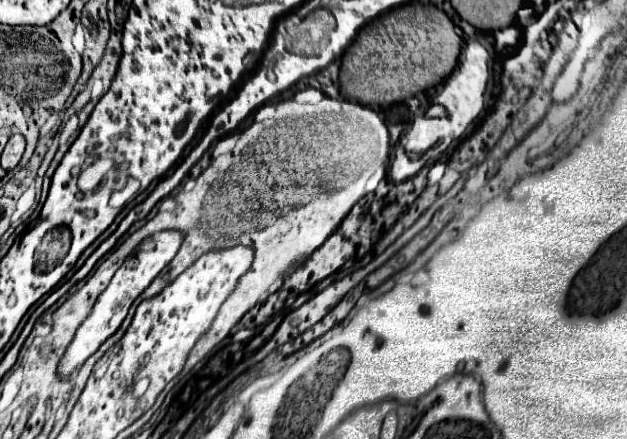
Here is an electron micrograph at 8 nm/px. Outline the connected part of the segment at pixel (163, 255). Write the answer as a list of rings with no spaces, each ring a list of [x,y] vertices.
[[[159,232],[159,234],[153,234],[153,236],[145,238],[145,240],[135,248],[135,252],[133,252],[133,254],[123,262],[123,266],[115,272],[115,276],[113,276],[113,280],[109,282],[109,286],[105,288],[105,292],[97,298],[91,314],[89,314],[89,316],[85,318],[85,322],[77,328],[71,344],[67,346],[65,354],[61,356],[61,362],[59,362],[59,366],[57,366],[57,374],[59,374],[61,380],[71,378],[73,372],[79,370],[79,368],[85,364],[85,360],[87,360],[89,356],[93,356],[93,354],[99,350],[99,346],[121,328],[121,324],[123,324],[123,320],[125,320],[125,316],[127,316],[127,310],[129,310],[129,306],[133,304],[133,300],[135,300],[135,298],[153,282],[153,278],[169,264],[169,260],[177,254],[177,250],[179,250],[179,246],[181,246],[181,240],[183,240],[183,234],[181,234],[181,232]]]

